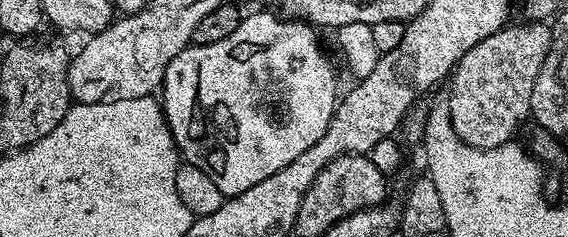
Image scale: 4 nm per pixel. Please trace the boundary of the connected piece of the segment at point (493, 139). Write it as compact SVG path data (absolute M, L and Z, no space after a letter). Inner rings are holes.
M527 20L524 26L508 24L502 30L493 32L481 44L473 44L465 56L456 64L450 75L451 99L445 105L451 113L451 123L465 144L473 148L488 150L512 141L516 137L519 125L531 114L531 97L537 84L537 76L541 72L541 64L545 64L545 56L551 43L551 26L543 20Z

